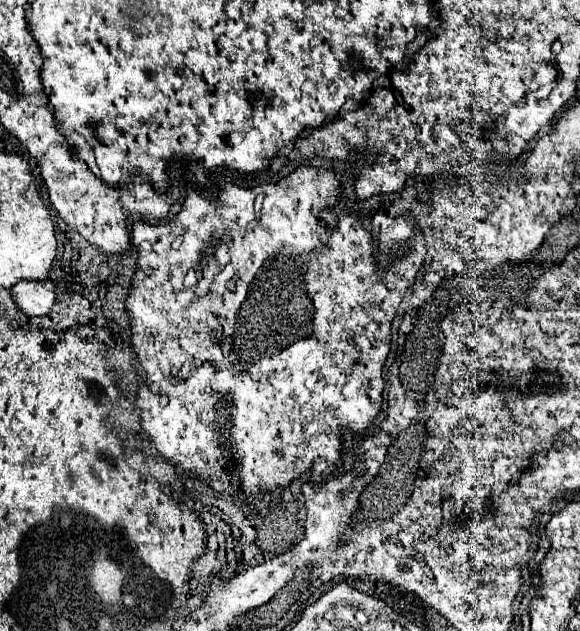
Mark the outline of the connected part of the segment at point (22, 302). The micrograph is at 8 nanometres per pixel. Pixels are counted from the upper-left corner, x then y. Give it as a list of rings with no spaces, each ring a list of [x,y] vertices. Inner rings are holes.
[[[21,280],[11,288],[19,310],[27,316],[47,316],[55,302],[55,284],[51,280]]]

